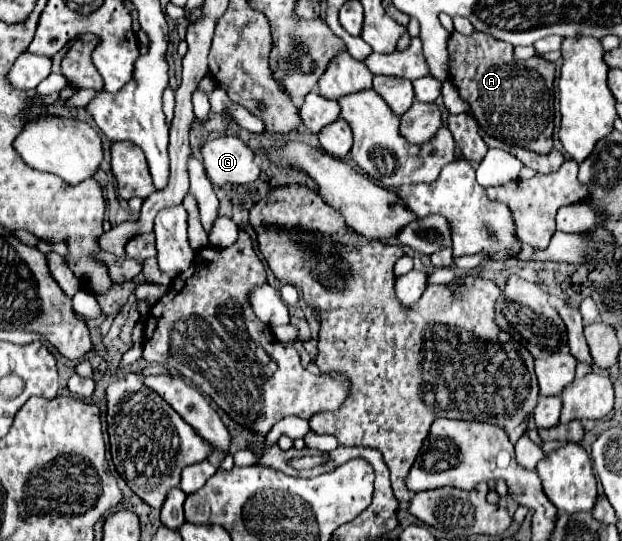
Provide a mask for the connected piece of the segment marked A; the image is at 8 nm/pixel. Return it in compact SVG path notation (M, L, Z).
M478 31L470 37L454 33L448 41L448 53L450 73L454 79L460 79L454 87L470 105L468 113L474 115L486 135L540 155L552 151L554 63L542 57L514 61L512 45Z

